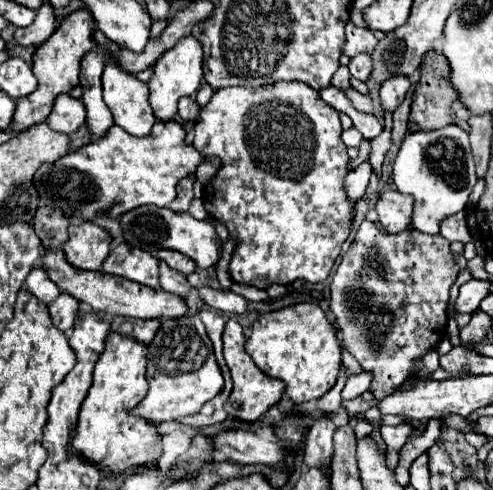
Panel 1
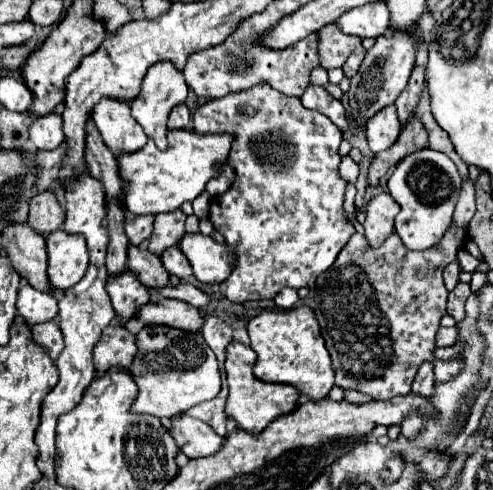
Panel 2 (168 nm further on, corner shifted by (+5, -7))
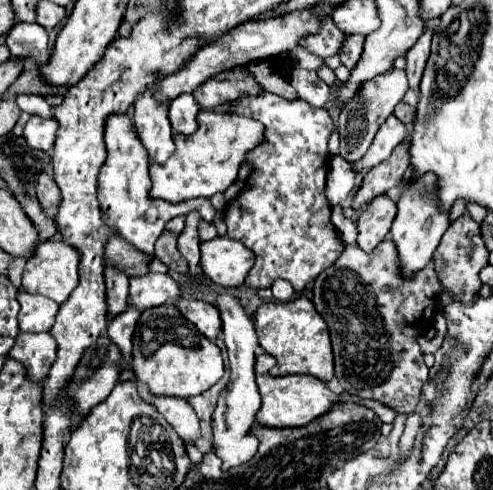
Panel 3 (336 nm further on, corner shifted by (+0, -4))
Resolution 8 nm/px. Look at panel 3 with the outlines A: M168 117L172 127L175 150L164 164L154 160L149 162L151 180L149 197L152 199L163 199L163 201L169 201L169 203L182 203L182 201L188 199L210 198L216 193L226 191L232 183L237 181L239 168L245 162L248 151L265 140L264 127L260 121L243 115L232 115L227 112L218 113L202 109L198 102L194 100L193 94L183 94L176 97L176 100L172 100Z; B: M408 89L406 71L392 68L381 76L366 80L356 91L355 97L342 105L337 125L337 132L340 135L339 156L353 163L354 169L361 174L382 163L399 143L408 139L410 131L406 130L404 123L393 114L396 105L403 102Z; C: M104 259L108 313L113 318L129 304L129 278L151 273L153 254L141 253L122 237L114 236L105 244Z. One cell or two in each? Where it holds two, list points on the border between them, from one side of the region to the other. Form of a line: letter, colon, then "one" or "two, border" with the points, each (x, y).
A: two, border (202, 109), (198, 113), (196, 130), (190, 134), (173, 134)
B: two, border (392, 114), (377, 128), (367, 150), (353, 163)
C: two, border (106, 263), (114, 264), (120, 268), (128, 278)

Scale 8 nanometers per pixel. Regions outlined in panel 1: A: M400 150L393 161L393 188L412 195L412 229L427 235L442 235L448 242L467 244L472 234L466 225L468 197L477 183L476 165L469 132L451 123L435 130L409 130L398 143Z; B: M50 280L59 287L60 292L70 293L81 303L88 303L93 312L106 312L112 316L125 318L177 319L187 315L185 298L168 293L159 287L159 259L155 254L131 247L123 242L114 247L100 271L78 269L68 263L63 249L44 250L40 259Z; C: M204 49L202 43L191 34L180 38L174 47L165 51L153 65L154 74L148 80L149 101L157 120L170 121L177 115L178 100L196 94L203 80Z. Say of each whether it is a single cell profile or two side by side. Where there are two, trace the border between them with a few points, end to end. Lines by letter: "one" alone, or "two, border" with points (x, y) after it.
A: two, border (464, 210), (459, 210), (445, 217), (439, 223), (439, 233)
B: two, border (101, 270), (123, 276), (148, 287), (158, 286)
C: one

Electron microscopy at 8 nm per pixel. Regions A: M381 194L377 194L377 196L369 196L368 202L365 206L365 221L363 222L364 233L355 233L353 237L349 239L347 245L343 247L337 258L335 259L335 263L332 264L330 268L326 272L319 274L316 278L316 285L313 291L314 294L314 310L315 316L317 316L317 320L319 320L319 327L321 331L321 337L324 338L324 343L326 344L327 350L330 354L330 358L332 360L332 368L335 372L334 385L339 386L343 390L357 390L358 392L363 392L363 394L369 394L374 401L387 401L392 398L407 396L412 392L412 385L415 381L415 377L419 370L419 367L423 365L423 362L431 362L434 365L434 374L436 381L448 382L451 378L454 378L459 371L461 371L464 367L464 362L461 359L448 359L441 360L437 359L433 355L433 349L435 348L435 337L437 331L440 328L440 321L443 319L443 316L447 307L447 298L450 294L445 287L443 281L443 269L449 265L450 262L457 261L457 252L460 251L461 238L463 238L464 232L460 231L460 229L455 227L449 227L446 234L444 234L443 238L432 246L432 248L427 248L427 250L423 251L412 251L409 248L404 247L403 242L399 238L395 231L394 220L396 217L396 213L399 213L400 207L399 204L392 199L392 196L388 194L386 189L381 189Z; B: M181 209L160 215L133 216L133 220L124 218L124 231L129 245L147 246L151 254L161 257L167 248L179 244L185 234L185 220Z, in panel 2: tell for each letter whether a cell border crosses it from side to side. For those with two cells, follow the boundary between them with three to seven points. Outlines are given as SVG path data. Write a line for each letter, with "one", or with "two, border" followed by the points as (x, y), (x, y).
A: two, border (394, 232), (376, 248), (367, 244), (364, 233)
B: two, border (155, 215), (152, 232), (146, 244)

